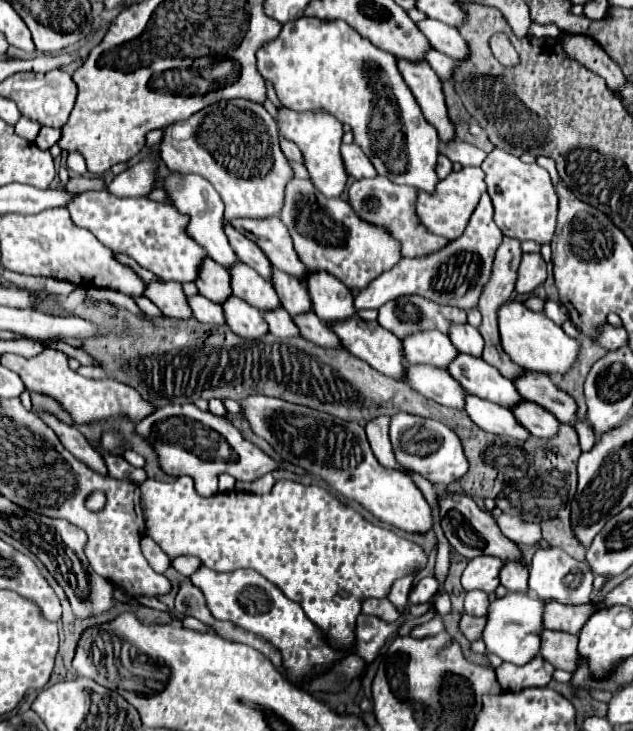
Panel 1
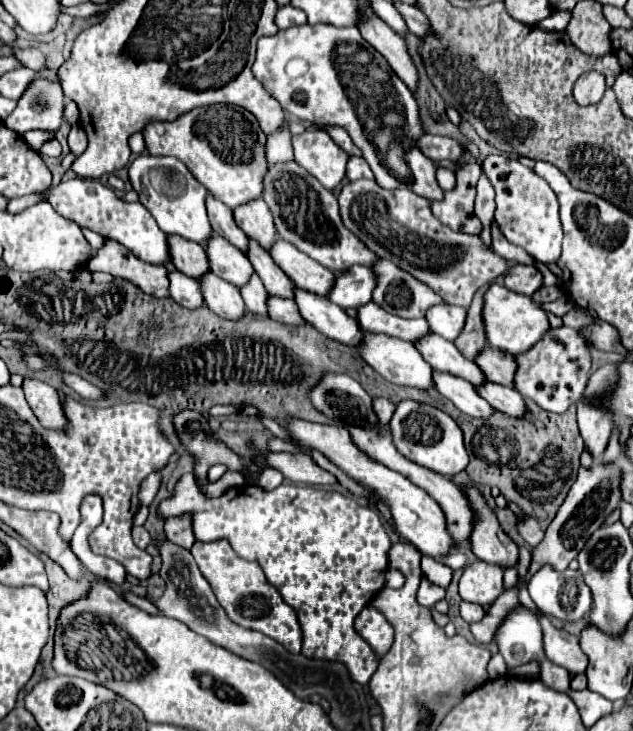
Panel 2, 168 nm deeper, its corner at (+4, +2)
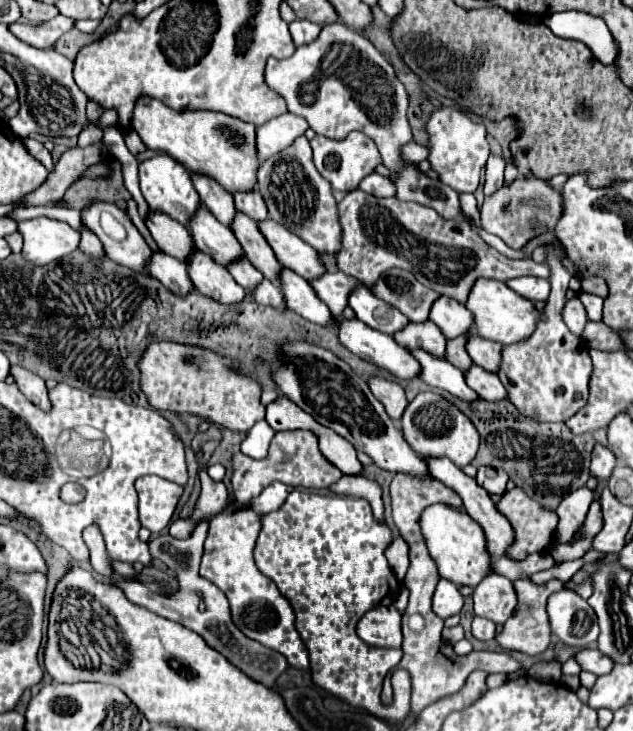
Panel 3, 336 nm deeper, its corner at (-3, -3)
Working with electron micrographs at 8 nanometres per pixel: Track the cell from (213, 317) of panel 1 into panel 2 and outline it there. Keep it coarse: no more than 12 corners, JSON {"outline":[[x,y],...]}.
{"outline":[[180,271],[170,275],[170,297],[186,309],[204,305],[200,285]]}

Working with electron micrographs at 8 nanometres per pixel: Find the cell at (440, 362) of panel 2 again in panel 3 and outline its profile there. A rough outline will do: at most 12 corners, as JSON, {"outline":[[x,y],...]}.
{"outline":[[431,320],[409,322],[393,338],[409,350],[445,356],[447,338]]}

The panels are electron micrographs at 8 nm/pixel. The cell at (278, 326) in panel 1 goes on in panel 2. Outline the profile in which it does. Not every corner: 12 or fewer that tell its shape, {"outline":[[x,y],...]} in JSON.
{"outline":[[258,275],[242,287],[250,313],[266,315],[268,293]]}

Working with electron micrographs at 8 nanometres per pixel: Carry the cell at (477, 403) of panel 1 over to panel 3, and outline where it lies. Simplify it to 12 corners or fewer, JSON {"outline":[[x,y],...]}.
{"outline":[[411,350],[421,364],[421,380],[475,400],[477,394],[465,384],[459,368],[445,358]]}

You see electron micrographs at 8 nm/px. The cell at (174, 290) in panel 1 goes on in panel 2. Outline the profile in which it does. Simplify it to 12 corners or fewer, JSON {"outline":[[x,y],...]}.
{"outline":[[116,241],[90,259],[158,299],[170,297],[168,269],[134,259]]}

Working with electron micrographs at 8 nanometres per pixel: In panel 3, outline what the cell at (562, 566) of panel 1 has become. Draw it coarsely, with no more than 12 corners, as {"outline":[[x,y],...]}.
{"outline":[[573,590],[549,598],[553,634],[569,646],[597,642],[593,608]]}

